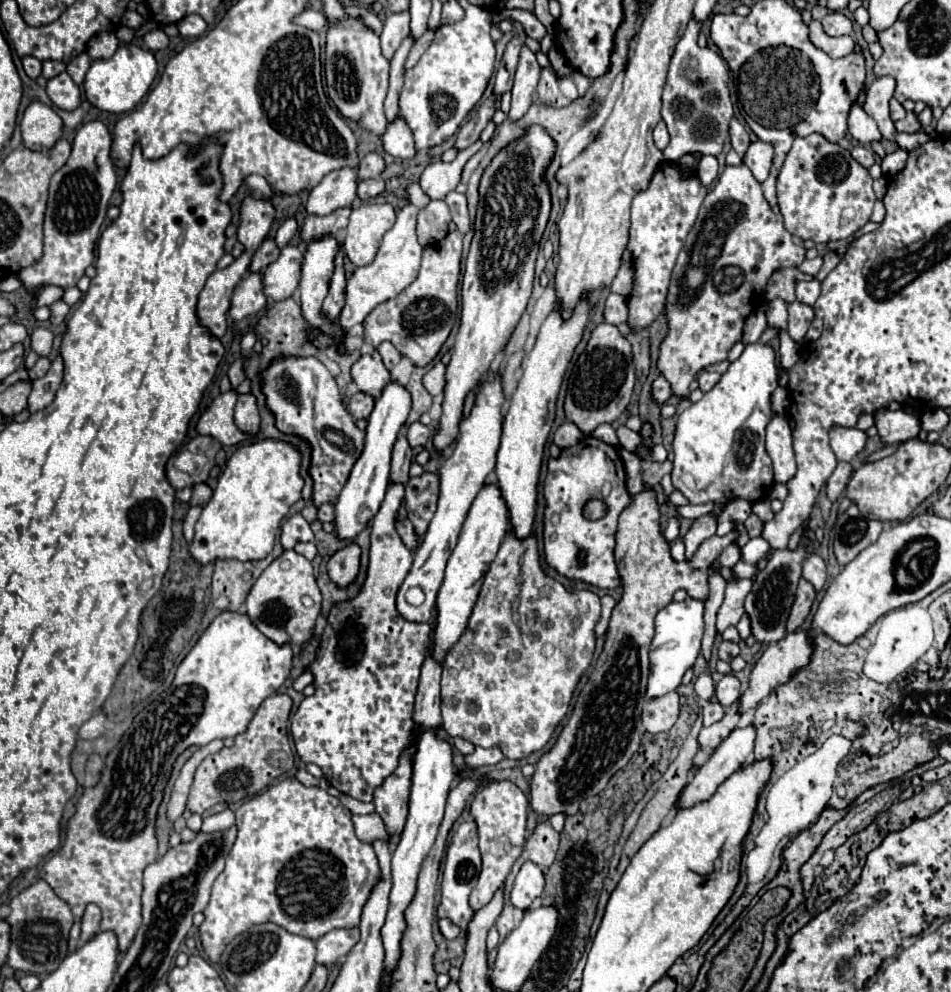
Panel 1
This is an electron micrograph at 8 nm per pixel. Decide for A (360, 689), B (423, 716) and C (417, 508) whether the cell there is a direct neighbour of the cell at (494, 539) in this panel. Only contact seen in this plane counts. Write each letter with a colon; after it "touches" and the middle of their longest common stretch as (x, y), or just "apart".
A: touches (430, 639)
B: touches (434, 657)
C: apart

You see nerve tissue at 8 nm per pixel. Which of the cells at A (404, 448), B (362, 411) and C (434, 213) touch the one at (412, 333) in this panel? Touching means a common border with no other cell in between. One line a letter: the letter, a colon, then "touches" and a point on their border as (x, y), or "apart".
A: apart
B: apart
C: touches (436, 241)

